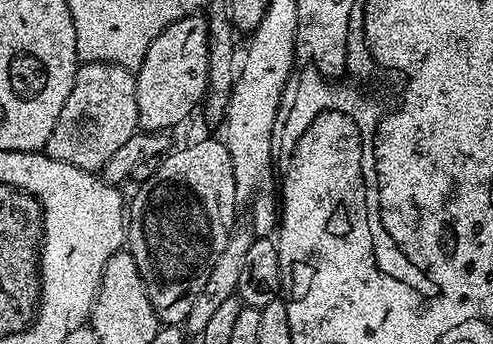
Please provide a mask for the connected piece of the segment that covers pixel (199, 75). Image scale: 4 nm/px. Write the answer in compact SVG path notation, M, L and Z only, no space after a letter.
M184 16L179 22L171 22L155 42L147 50L141 67L136 69L137 101L139 102L138 125L147 132L169 132L176 124L181 124L193 112L193 107L204 101L205 93L209 91L209 35L205 16Z

